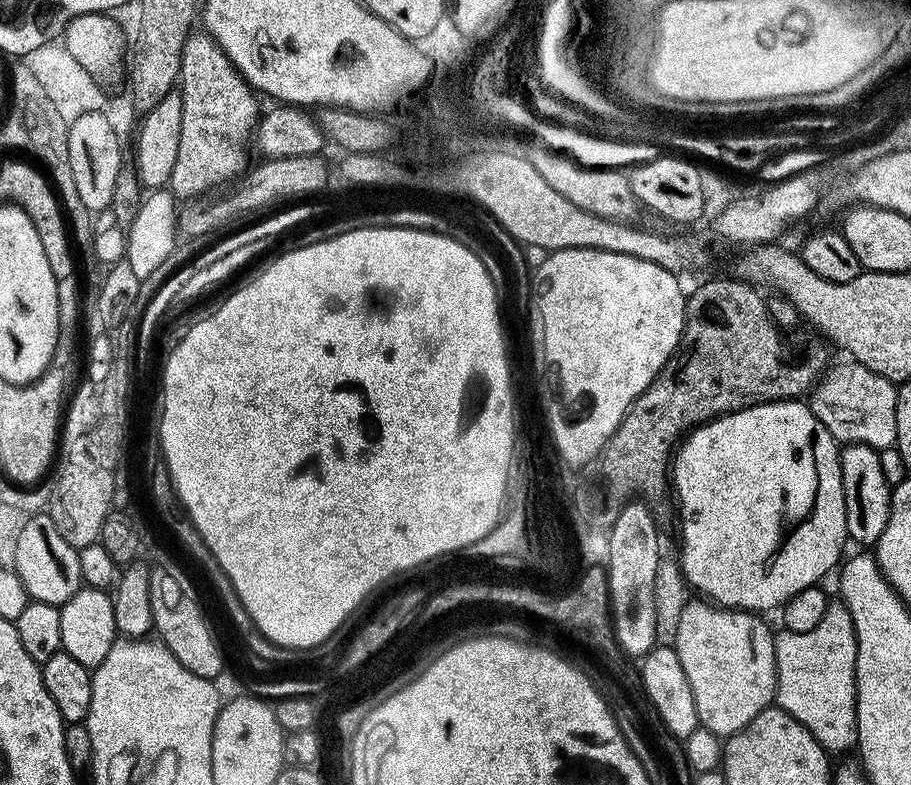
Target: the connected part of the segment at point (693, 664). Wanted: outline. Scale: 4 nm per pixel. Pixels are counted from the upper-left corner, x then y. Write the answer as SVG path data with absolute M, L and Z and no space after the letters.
M692 598L687 601L682 610L681 618L674 626L674 632L676 632L674 647L678 654L678 662L682 662L682 670L686 670L686 682L690 682L690 690L694 694L694 706L696 707L699 727L710 730L718 737L733 736L738 730L745 728L754 718L758 718L758 714L762 714L762 710L769 708L776 699L776 642L774 632L771 632L760 620L763 619L755 612L741 612L735 608L722 608L707 599Z

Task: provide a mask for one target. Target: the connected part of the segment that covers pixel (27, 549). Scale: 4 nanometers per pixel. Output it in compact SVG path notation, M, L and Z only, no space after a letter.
M32 514L25 519L21 536L16 540L14 570L29 597L47 604L64 604L82 586L79 551L58 534L47 514Z

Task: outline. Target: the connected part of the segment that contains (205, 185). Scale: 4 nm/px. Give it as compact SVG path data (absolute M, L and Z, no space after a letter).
M205 32L191 33L185 40L178 81L178 91L182 95L180 144L168 188L180 200L195 199L214 186L227 185L247 169L246 152L252 131L256 128L262 109L258 106L259 97L244 81L225 52Z

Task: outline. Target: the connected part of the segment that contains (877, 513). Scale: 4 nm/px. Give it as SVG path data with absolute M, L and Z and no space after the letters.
M865 444L843 445L840 448L840 473L846 502L848 540L860 544L856 546L875 546L882 538L882 530L886 530L892 501L892 488L882 474L879 451Z

